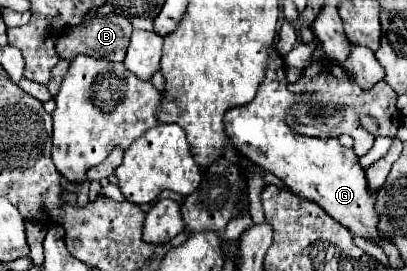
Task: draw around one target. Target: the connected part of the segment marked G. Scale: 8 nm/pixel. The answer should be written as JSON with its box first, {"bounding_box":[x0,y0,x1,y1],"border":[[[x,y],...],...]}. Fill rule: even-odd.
{"bounding_box":[226,48,378,240],"border":[[[274,48],[268,56],[268,76],[258,88],[256,98],[240,108],[226,112],[226,134],[240,154],[266,172],[276,174],[294,194],[322,206],[330,218],[340,222],[350,232],[364,240],[378,240],[378,210],[376,192],[370,192],[366,172],[358,162],[352,148],[338,144],[338,138],[306,138],[296,134],[288,124],[286,116],[292,114],[294,94],[288,92],[284,60]]]}

